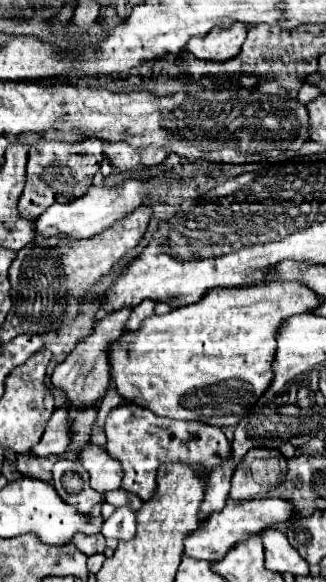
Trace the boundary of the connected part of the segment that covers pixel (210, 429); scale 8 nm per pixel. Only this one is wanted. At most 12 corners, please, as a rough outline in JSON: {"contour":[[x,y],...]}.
{"contour":[[108,412],[106,450],[122,488],[152,498],[166,460],[208,472],[230,452],[216,426],[160,418]]}

